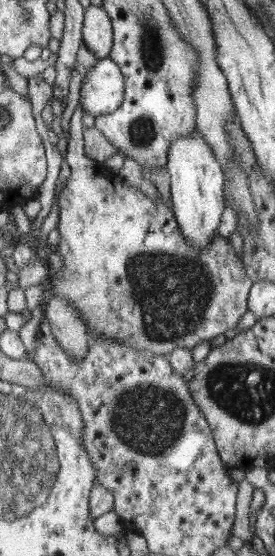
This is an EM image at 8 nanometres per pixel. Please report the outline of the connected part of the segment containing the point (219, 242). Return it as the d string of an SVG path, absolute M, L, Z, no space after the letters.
M78 105L70 120L71 140L65 160L71 175L58 199L57 229L61 239L53 250L62 256L64 268L50 270L47 295L68 298L87 322L90 338L109 337L156 355L168 356L179 347L193 349L204 340L235 328L248 310L253 283L235 248L217 232L206 249L197 250L188 243L177 225L174 210L162 198L153 202L139 188L121 182L119 174L112 174L103 164L88 158L83 149L83 113L84 108Z

